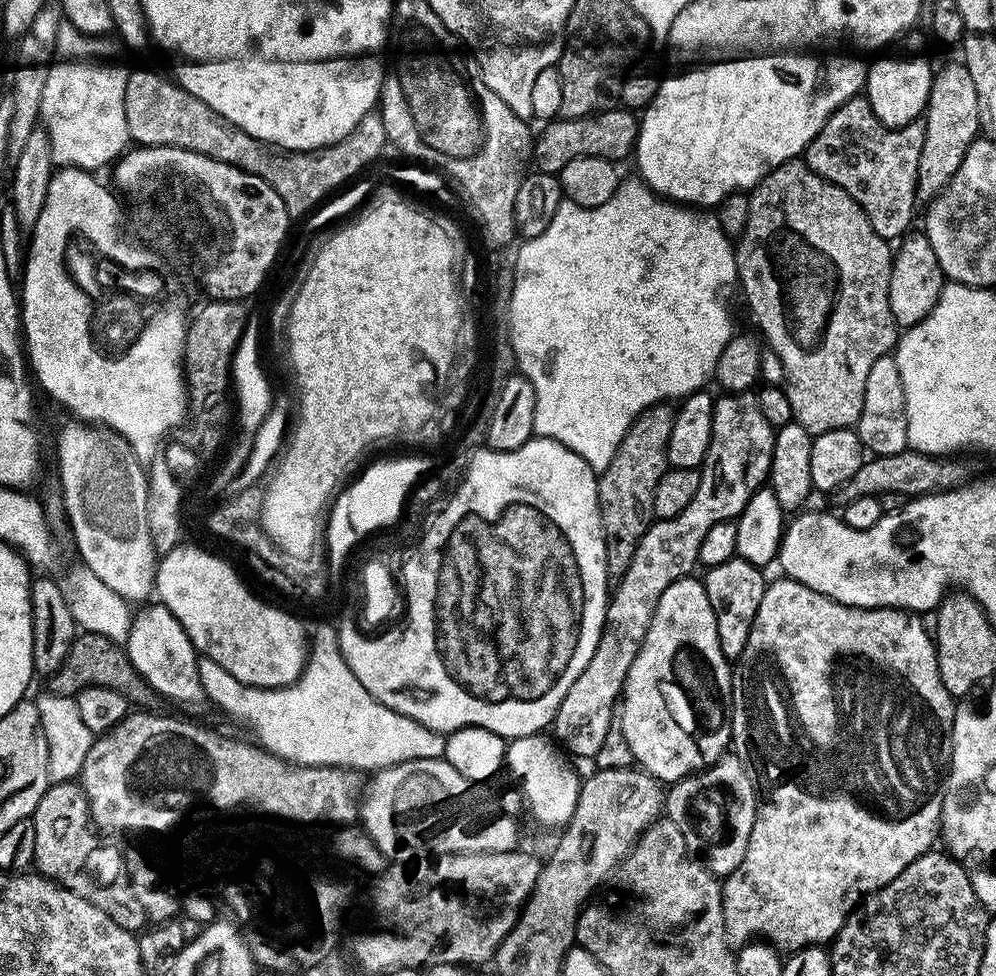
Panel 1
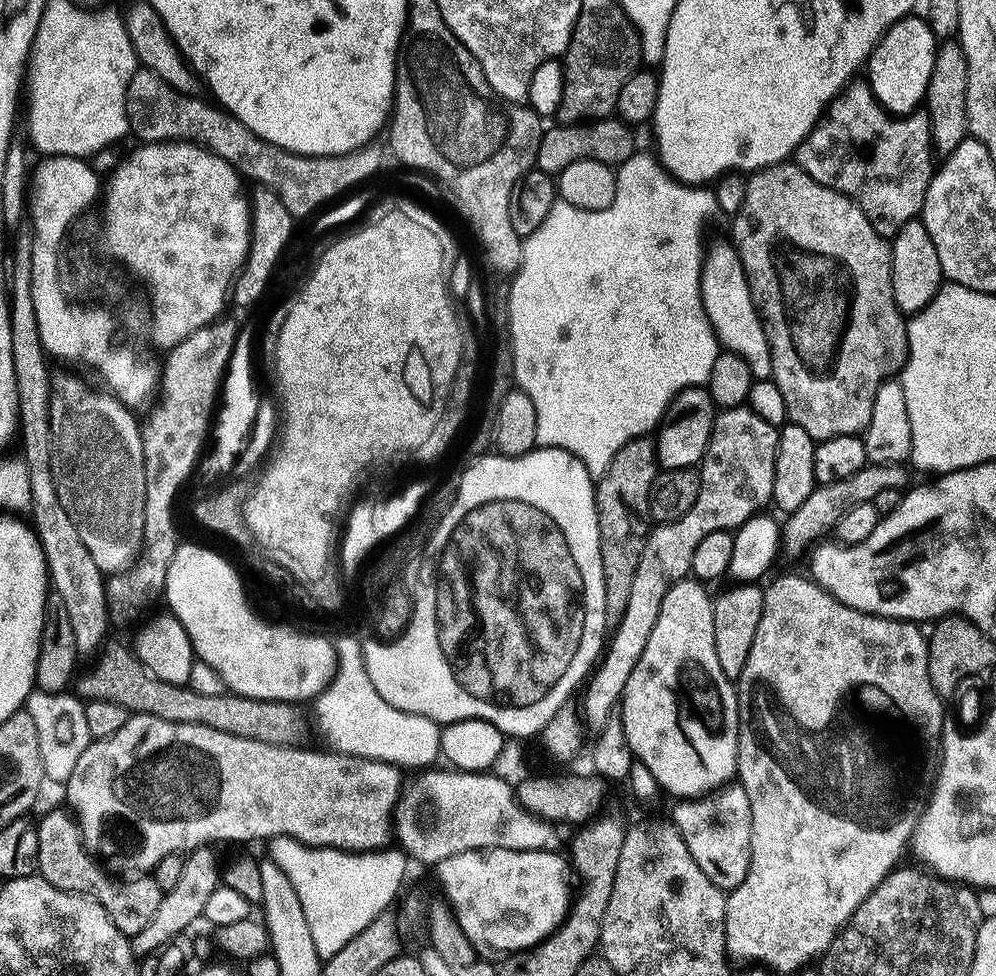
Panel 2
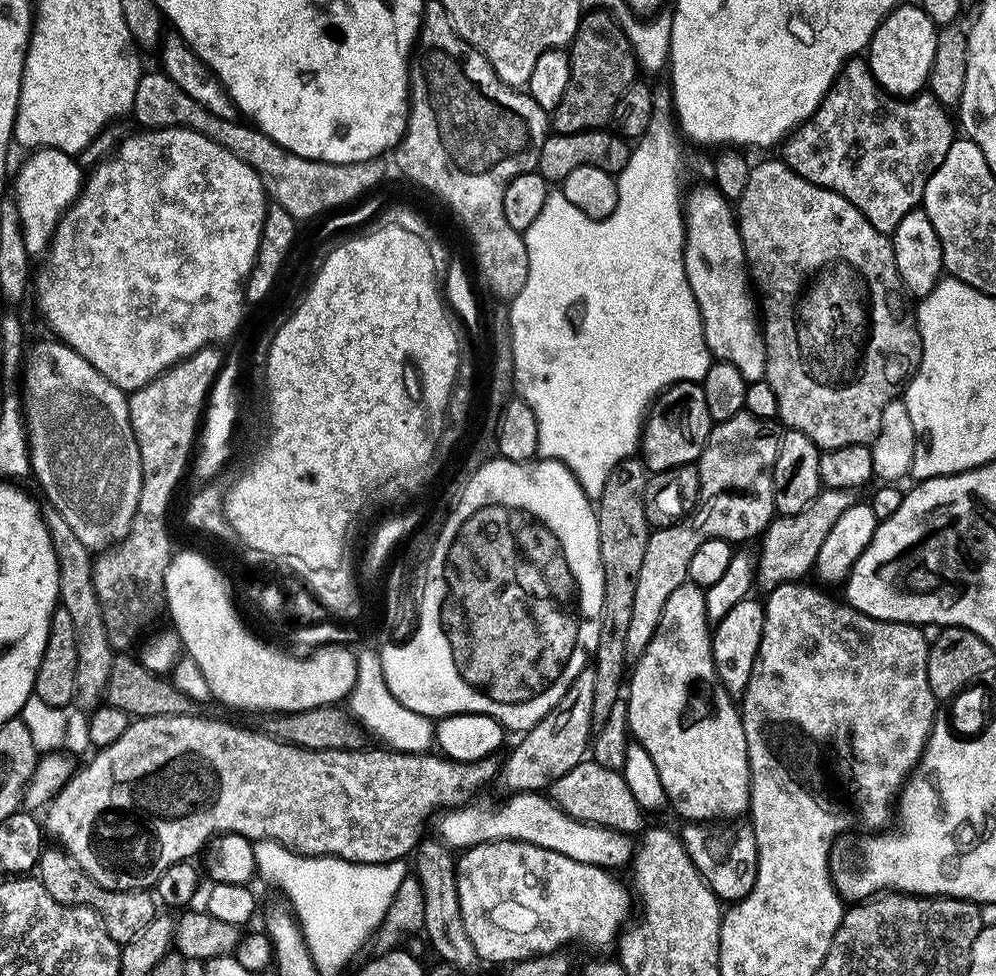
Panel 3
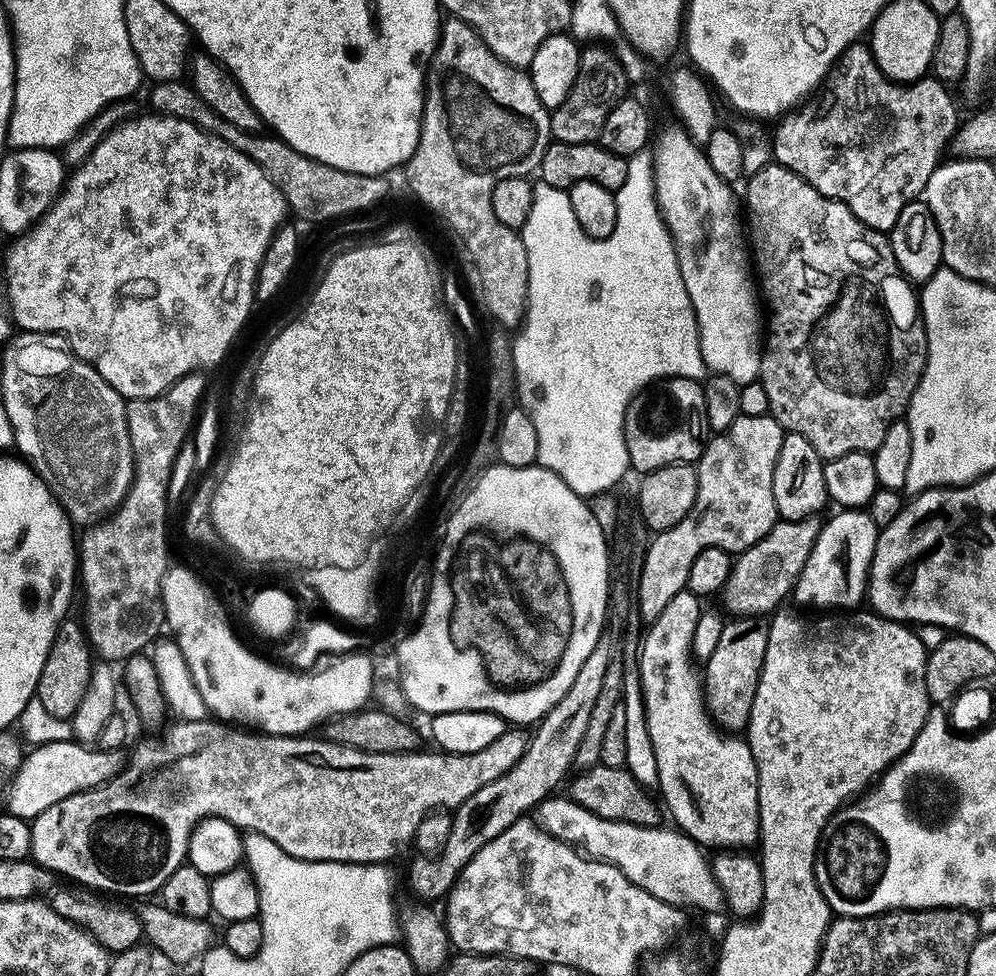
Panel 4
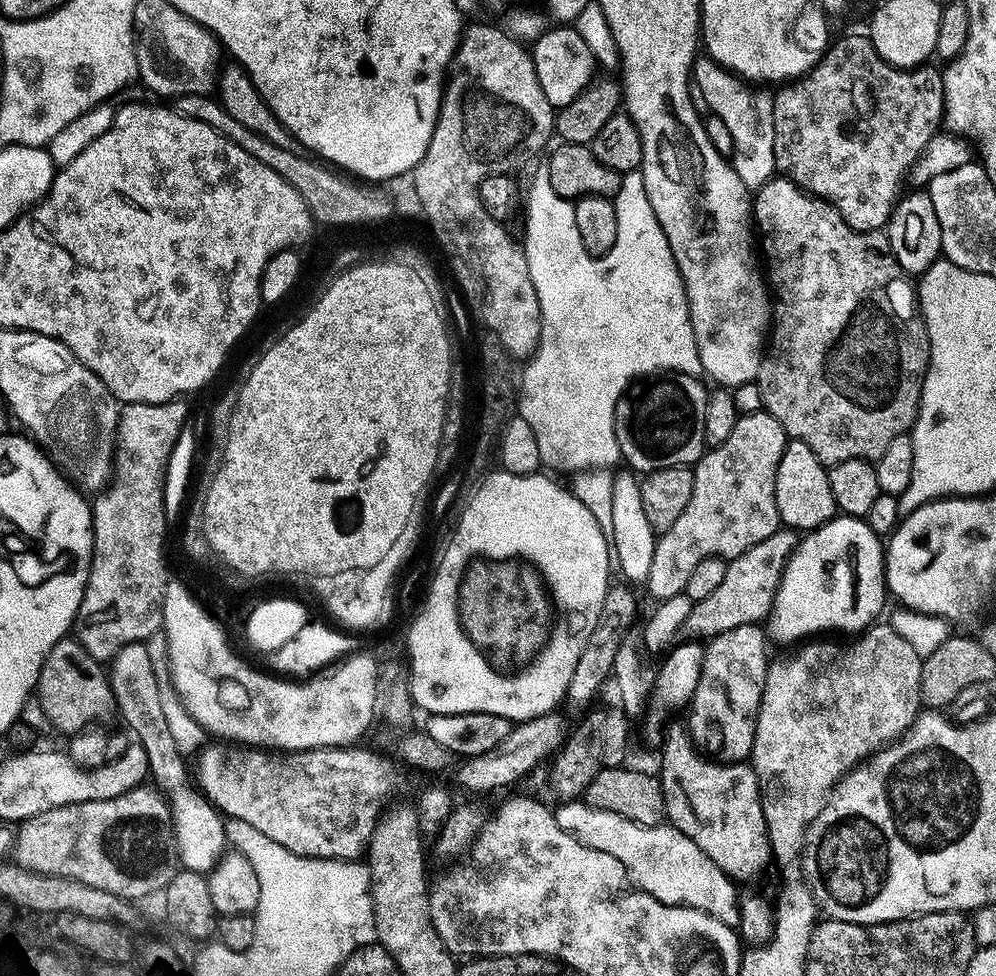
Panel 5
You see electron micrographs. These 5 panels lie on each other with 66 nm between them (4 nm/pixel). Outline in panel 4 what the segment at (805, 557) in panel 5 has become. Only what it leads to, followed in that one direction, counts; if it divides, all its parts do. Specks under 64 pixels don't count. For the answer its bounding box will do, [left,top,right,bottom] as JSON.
[794,510,881,610]

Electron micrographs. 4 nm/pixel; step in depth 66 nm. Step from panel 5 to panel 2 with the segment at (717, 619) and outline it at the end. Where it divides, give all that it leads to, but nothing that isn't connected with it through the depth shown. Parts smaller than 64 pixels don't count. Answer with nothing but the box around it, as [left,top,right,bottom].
[782,463,909,556]

